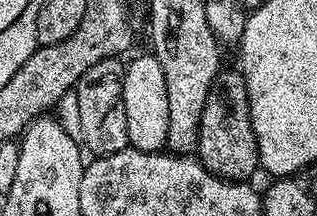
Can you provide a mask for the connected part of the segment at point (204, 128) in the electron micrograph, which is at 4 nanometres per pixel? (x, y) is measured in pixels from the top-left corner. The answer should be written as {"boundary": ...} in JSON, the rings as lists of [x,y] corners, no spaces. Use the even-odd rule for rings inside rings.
{"boundary":[[[223,69],[214,79],[200,117],[200,137],[196,152],[198,162],[204,165],[216,177],[231,181],[246,181],[250,174],[259,170],[258,138],[252,129],[250,120],[250,102],[248,89],[241,70]]]}

